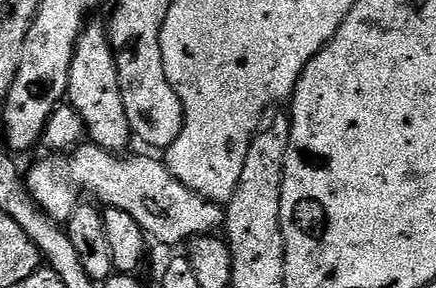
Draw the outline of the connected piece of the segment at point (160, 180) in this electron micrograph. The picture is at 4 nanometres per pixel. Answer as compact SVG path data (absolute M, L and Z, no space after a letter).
M90 141L80 142L66 153L48 154L48 159L37 160L31 172L26 172L27 192L49 218L63 225L88 191L92 195L88 196L104 208L116 207L129 213L148 237L167 247L206 237L224 222L224 208L181 185L162 158L127 154L131 153L107 151Z

